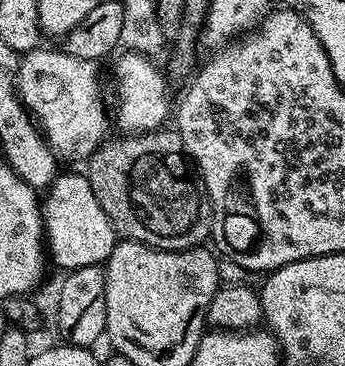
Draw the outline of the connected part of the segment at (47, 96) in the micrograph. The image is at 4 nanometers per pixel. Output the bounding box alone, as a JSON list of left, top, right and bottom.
[18,47,112,161]

